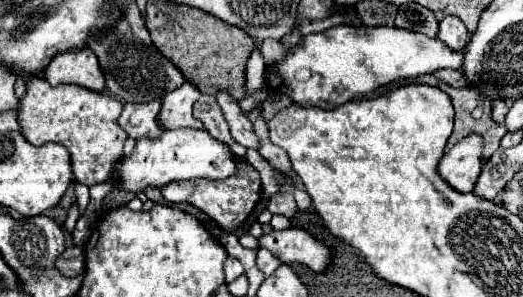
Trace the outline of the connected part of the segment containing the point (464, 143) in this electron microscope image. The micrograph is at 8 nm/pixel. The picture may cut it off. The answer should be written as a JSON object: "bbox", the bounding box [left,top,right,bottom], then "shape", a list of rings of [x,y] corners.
{"bbox":[438,136,482,192],"shape":[[[478,136],[460,140],[438,162],[438,174],[442,174],[442,180],[446,180],[446,184],[450,184],[450,188],[454,188],[456,192],[472,192],[482,170],[480,152],[482,140]]]}

